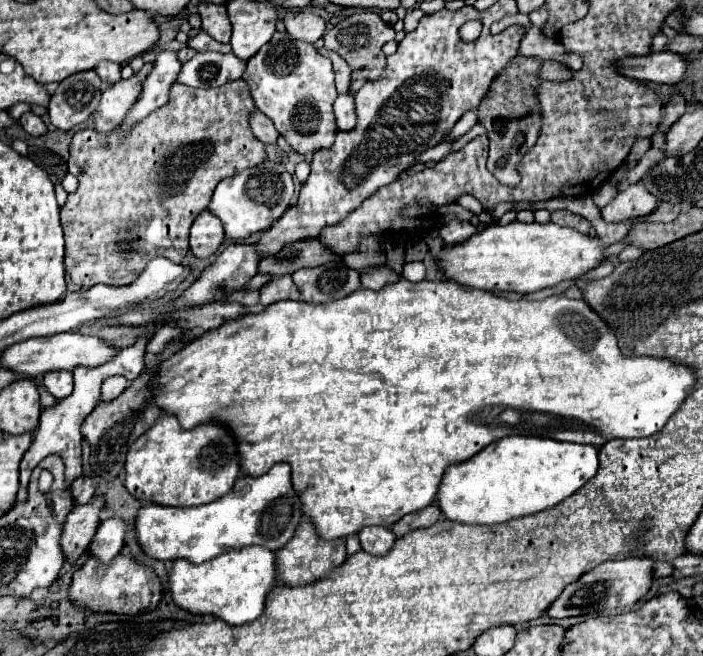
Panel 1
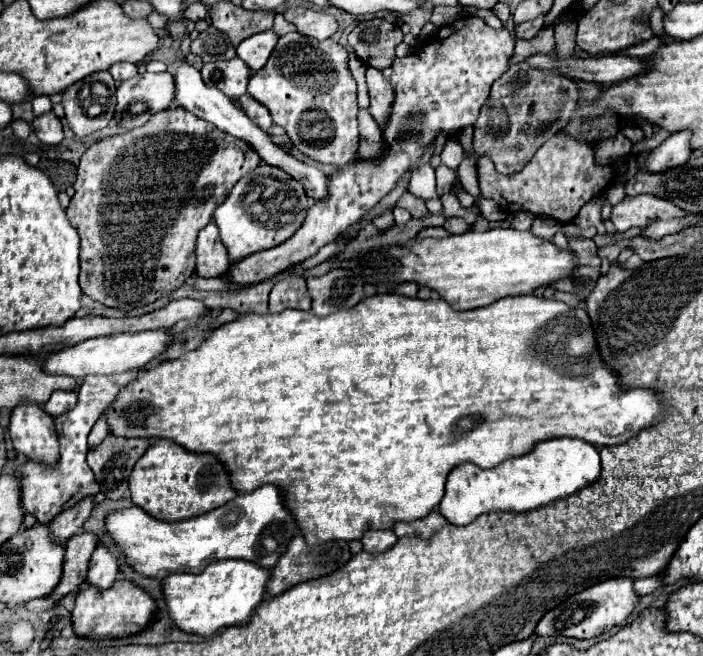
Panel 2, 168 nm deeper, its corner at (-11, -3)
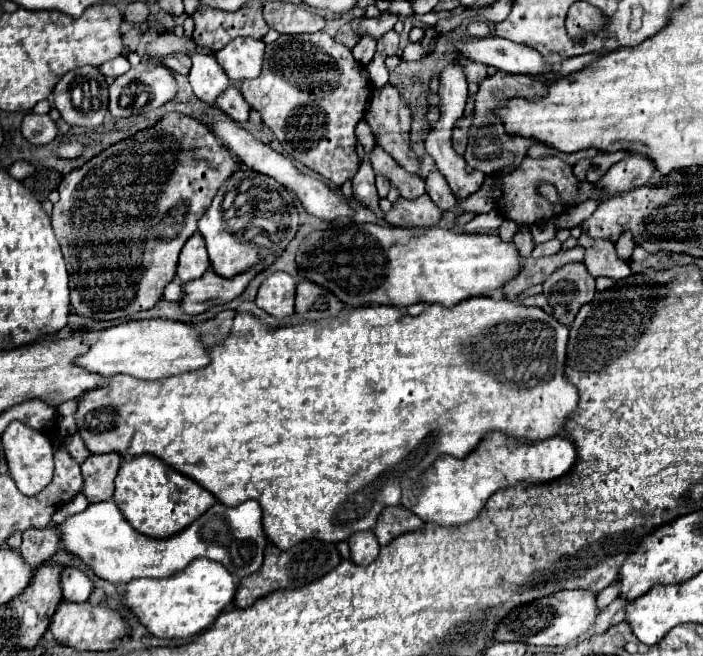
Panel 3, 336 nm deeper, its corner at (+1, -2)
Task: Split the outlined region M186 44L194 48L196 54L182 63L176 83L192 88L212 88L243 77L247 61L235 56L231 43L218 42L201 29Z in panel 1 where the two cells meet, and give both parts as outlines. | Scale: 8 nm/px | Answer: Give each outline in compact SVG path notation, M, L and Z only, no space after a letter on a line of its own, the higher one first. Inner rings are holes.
M201 29L200 32L197 32L197 35L190 40L187 40L186 43L190 48L194 48L196 52L206 52L206 51L214 51L214 52L222 52L229 53L232 52L231 43L222 43L210 38L210 36Z
M196 52L191 60L182 63L176 83L184 84L185 86L192 88L219 87L229 82L241 79L243 73L245 73L246 66L247 61L237 58L234 52Z

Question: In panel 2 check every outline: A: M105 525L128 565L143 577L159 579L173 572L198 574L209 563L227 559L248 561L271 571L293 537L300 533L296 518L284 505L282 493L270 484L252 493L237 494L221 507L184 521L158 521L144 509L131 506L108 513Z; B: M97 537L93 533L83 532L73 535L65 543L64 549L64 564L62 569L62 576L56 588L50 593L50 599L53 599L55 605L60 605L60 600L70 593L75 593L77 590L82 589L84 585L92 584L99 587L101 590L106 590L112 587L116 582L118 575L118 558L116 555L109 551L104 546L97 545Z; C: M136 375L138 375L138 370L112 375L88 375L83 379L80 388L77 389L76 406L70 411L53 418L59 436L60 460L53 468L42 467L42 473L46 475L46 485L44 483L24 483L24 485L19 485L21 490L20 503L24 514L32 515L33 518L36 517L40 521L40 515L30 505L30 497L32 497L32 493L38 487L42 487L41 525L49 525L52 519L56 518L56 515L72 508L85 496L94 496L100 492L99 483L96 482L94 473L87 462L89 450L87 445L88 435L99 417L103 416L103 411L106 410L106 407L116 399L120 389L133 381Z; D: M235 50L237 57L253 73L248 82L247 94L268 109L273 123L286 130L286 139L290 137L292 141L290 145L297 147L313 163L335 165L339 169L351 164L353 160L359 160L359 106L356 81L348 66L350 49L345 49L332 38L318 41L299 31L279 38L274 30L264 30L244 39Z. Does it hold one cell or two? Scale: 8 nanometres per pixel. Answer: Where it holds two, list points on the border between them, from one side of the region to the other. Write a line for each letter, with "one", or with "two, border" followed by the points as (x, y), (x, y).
A: one
B: two, border (97, 545), (91, 552), (87, 564), (85, 584)
C: one
D: two, border (279, 38), (265, 64), (253, 74)

